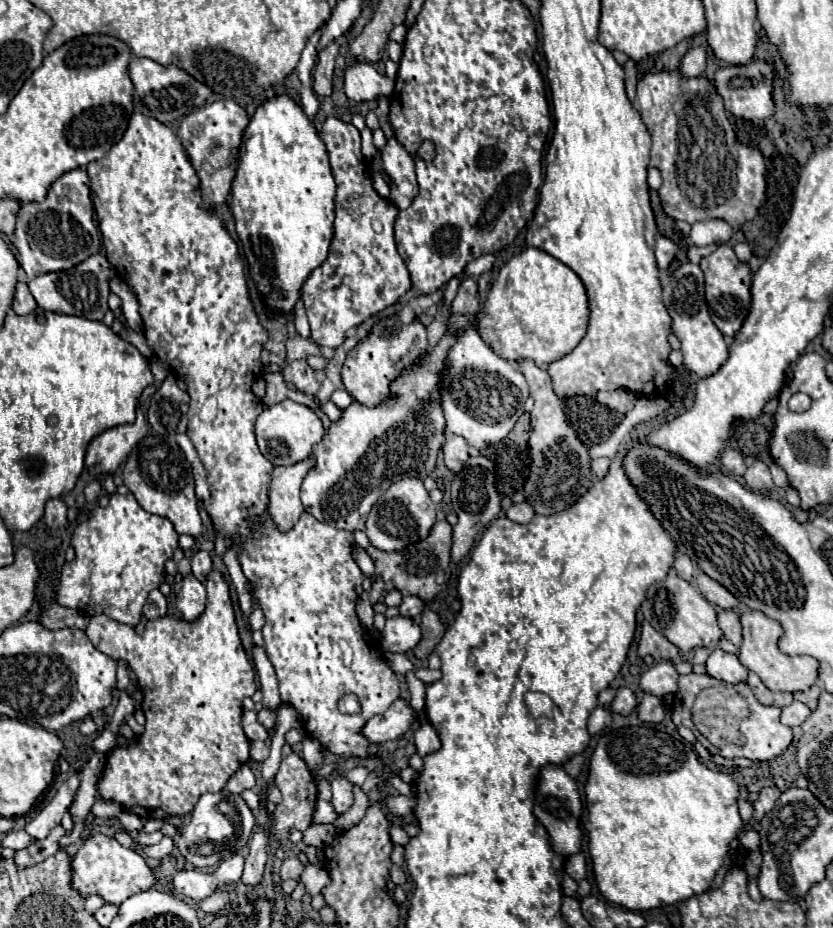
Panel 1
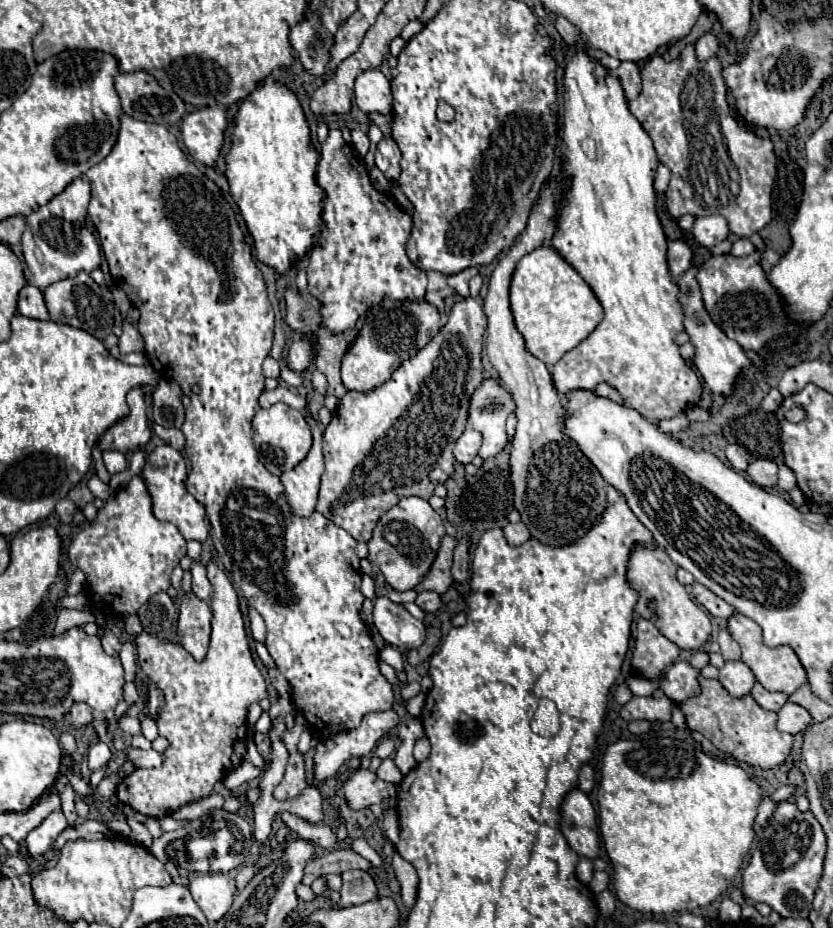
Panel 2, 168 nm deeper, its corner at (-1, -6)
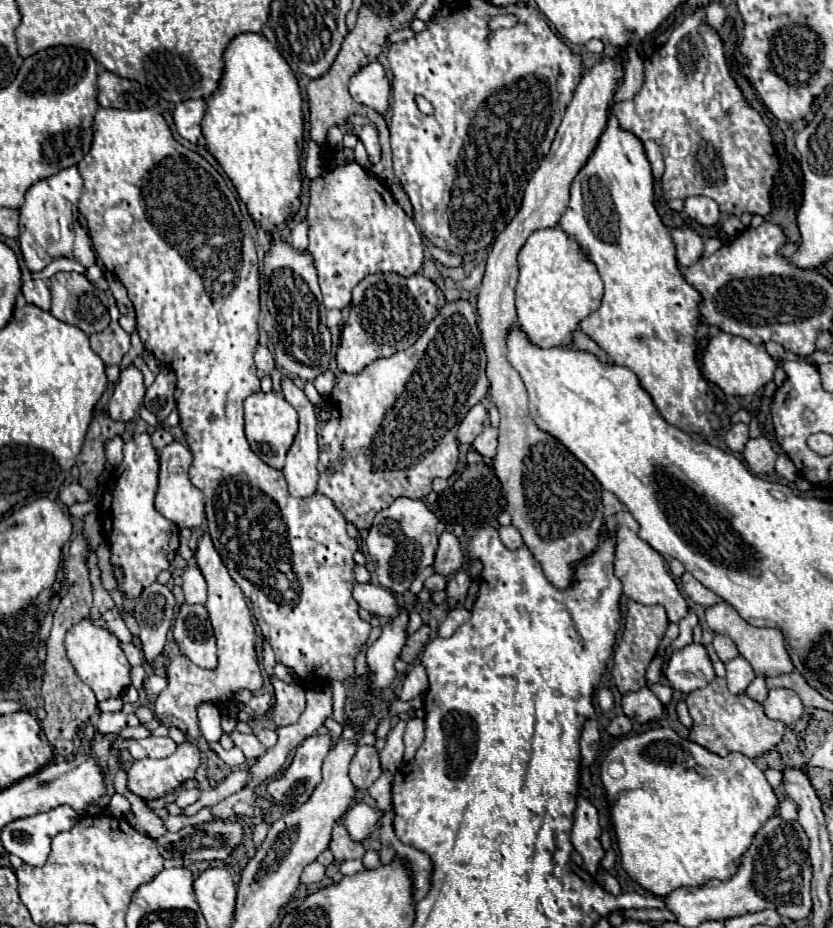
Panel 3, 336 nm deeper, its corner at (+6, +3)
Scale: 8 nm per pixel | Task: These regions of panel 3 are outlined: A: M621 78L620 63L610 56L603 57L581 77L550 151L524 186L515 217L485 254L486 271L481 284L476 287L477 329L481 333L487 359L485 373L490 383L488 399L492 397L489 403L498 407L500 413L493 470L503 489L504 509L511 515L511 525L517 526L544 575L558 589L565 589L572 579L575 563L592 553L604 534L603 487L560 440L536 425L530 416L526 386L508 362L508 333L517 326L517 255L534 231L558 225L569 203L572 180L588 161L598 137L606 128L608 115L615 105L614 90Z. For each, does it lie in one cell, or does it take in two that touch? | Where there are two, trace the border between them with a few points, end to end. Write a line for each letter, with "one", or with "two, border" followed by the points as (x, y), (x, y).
A: one

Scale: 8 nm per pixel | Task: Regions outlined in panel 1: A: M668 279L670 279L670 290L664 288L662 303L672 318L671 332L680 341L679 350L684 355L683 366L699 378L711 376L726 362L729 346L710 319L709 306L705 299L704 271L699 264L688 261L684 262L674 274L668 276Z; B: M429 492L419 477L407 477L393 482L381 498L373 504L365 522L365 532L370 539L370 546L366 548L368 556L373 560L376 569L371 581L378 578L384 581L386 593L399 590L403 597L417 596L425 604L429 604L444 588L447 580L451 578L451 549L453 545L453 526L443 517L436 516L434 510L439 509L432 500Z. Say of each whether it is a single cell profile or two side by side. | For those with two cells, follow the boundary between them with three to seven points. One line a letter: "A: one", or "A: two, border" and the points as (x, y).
A: one
B: two, border (438, 517), (431, 525), (426, 537), (409, 543), (399, 550), (385, 551), (370, 543)

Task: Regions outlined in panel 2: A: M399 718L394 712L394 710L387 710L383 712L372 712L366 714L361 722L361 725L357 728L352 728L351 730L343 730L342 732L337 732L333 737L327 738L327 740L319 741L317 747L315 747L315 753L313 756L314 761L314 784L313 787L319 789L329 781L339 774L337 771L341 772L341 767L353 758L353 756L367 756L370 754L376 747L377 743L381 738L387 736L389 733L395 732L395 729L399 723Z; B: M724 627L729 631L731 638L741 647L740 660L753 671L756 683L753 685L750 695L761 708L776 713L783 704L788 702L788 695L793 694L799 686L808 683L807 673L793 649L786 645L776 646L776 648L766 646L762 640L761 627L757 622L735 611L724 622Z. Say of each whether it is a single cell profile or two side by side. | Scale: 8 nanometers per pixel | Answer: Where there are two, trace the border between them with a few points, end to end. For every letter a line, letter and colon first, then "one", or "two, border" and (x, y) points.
A: one
B: two, border (756, 683), (760, 683), (771, 691), (778, 690), (787, 695)

